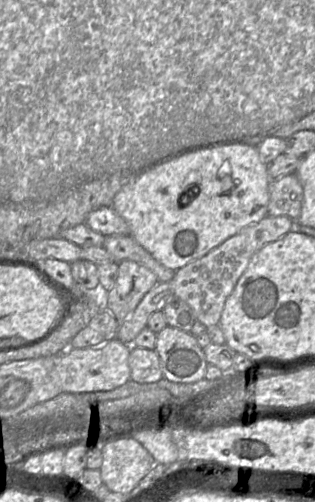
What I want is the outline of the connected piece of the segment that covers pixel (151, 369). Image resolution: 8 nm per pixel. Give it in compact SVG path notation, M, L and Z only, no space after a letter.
M131 346L128 364L130 377L137 383L154 383L163 378L159 357L154 350Z

